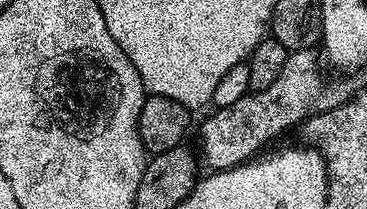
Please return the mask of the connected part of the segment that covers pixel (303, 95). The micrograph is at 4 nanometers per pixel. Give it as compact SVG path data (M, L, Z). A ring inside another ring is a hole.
M305 49L293 51L286 57L286 65L282 65L282 73L267 89L252 91L244 95L234 105L213 110L212 116L200 127L200 151L204 154L204 163L212 171L228 171L231 167L236 167L240 163L246 163L253 158L275 135L280 135L290 127L303 124L304 120L311 115L322 111L328 111L331 107L337 107L340 103L348 102L350 91L344 87L331 87L324 83L320 76L320 67L316 64L315 50Z

